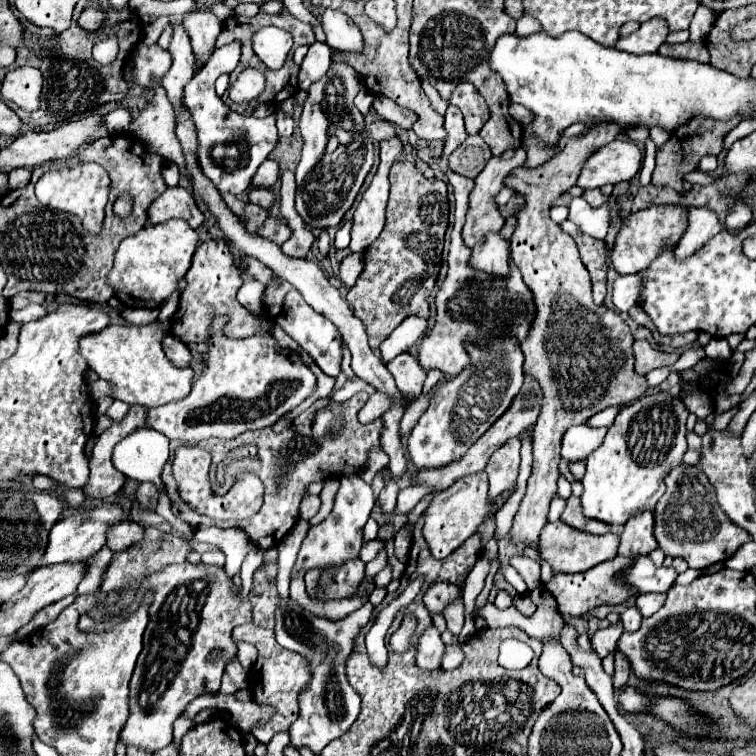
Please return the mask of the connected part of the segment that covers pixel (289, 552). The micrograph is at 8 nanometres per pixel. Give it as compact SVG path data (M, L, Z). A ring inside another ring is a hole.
M300 519L292 531L284 537L284 543L278 545L278 595L280 599L288 599L288 585L290 585L290 575L292 567L296 563L296 555L300 549L300 543L308 531L308 521Z

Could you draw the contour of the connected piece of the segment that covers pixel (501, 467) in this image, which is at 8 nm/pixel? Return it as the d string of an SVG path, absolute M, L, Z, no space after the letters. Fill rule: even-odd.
M510 439L506 447L500 447L500 451L492 453L486 465L486 473L490 479L488 489L490 503L498 503L500 507L504 505L502 495L516 487L518 467L520 467L520 439Z

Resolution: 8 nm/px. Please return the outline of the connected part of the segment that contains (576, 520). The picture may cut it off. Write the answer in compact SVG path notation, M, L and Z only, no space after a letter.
M574 495L568 497L566 509L564 509L560 521L566 523L566 525L570 525L570 527L574 527L574 529L578 529L578 531L588 531L588 533L596 531L592 535L604 535L608 531L614 531L614 527L608 527L604 523L596 523L594 519L584 519L584 515L580 511L580 499L574 497Z

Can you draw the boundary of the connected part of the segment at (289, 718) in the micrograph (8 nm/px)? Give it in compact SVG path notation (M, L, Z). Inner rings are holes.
M246 623L246 625L240 625L234 629L234 637L238 641L252 643L258 649L258 659L248 671L248 689L252 693L254 703L270 705L270 707L274 707L274 713L266 725L254 725L250 729L250 733L260 741L270 741L276 733L288 731L288 727L296 721L296 715L300 713L298 695L308 687L308 679L310 679L312 671L308 667L308 661L300 653L282 649L274 639L274 631L270 631L270 629L256 627L254 623Z

